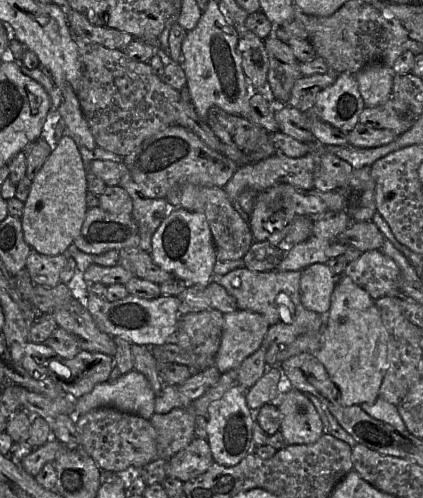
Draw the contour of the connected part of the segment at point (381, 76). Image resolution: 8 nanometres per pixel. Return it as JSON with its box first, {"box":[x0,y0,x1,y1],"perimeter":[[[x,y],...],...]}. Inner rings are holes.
{"box":[356,64,393,107],"perimeter":[[[374,64],[364,68],[356,75],[359,90],[366,107],[376,107],[393,95],[393,67]]]}

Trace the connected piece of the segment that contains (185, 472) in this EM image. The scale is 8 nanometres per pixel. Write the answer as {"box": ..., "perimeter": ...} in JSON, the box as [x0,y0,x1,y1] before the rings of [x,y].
{"box":[166,437,213,482],"perimeter":[[[195,437],[188,446],[168,460],[166,476],[186,482],[203,474],[213,461],[207,440]]]}

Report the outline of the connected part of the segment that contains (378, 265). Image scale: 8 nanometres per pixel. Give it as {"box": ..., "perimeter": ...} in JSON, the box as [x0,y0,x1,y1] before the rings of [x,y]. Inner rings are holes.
{"box":[345,250,401,300],"perimeter":[[[381,250],[362,252],[361,256],[354,262],[349,263],[345,275],[354,284],[365,290],[374,300],[395,296],[400,292],[401,271],[398,264]]]}

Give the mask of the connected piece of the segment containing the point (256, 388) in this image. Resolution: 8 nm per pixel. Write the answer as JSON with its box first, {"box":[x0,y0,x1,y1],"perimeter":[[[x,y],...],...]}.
{"box":[246,366,284,411],"perimeter":[[[269,366],[263,376],[246,392],[246,400],[252,411],[257,411],[280,396],[280,380],[284,375],[279,366]]]}

